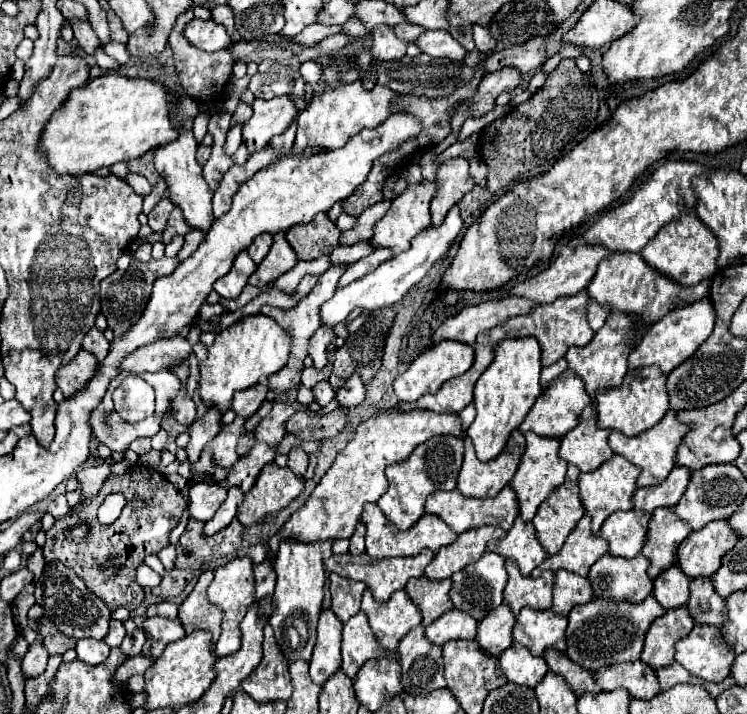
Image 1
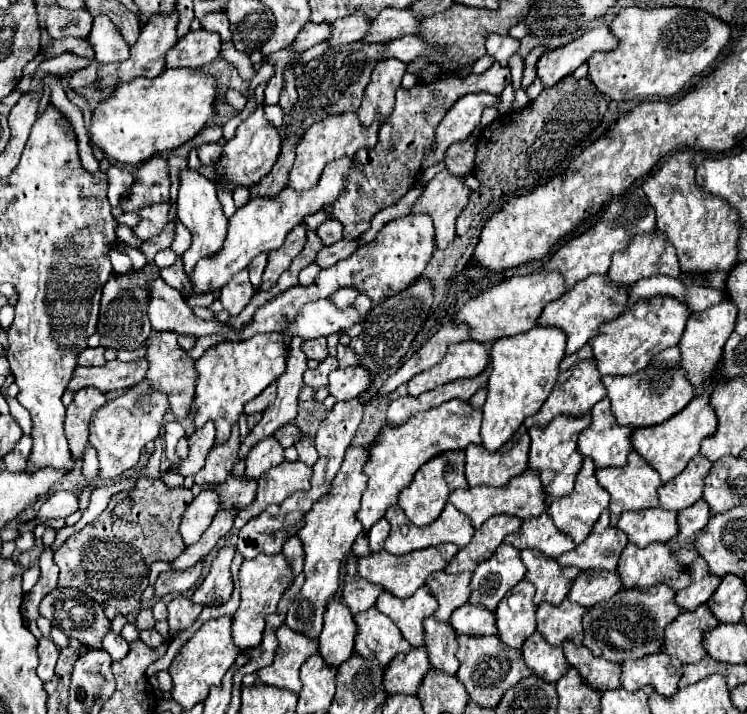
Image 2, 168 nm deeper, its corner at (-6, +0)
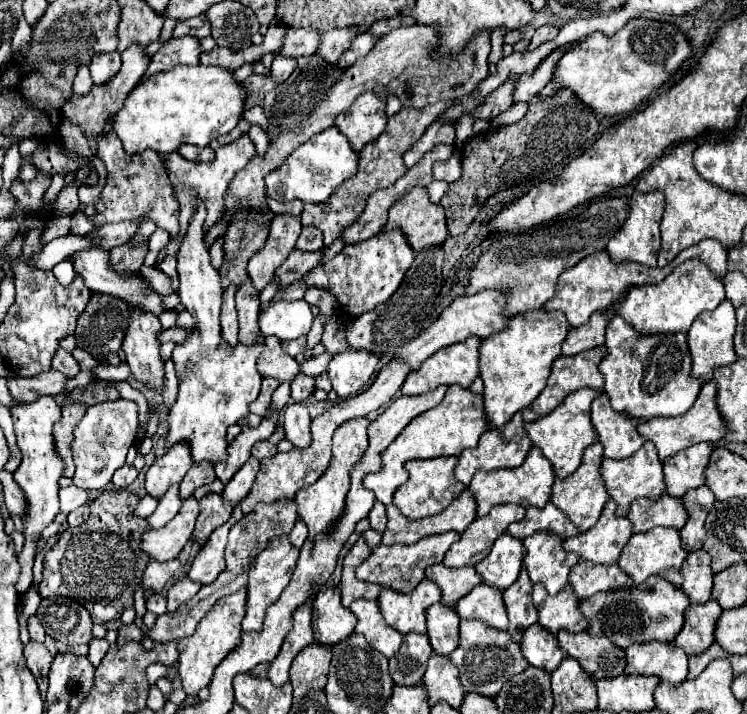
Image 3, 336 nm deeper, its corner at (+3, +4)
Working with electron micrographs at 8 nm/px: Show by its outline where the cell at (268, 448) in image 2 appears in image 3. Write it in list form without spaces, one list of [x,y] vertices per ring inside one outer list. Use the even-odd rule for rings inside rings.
[[[257,458],[247,460],[243,464],[243,468],[229,480],[225,490],[221,492],[223,500],[231,506],[237,506],[251,492],[251,486],[253,486],[253,480],[255,480],[257,472],[259,472],[259,460]]]

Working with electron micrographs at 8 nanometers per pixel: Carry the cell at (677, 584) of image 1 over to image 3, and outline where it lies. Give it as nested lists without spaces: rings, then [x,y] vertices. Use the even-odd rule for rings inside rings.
[[[703,550],[689,552],[681,568],[683,574],[683,592],[691,598],[691,604],[705,604],[711,598],[713,590],[713,570],[711,556]]]

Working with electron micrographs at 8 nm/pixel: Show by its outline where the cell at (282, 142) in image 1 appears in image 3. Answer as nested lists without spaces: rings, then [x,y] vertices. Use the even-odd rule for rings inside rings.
[[[275,56],[273,64],[271,64],[271,78],[277,82],[285,82],[291,72],[295,70],[295,60],[293,58],[285,58],[285,56]]]

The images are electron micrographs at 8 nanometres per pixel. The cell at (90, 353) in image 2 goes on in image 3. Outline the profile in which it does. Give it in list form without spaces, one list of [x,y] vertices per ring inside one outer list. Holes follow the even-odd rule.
[[[59,348],[59,350],[57,350],[57,354],[55,354],[55,358],[53,358],[51,368],[53,368],[53,370],[63,372],[67,378],[73,378],[73,376],[81,370],[81,368],[79,368],[79,364],[77,364],[77,360],[75,360],[69,352],[65,352],[63,348]]]

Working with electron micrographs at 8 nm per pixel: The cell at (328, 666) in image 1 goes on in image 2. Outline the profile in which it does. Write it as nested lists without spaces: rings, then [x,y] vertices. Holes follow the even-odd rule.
[[[332,600],[324,612],[324,628],[318,638],[318,654],[332,668],[338,668],[352,656],[356,624],[348,606]]]

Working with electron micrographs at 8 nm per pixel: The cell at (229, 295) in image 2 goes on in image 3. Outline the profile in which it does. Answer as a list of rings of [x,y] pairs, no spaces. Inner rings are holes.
[[[229,286],[223,292],[223,306],[221,306],[221,334],[229,346],[237,344],[237,310],[235,310],[235,286]]]

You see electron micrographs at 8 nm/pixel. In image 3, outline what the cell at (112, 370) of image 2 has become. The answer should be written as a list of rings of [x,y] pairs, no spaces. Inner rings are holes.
[[[49,370],[31,378],[23,378],[19,374],[7,376],[7,388],[13,404],[31,404],[41,396],[55,396],[63,390],[67,378],[61,372]]]

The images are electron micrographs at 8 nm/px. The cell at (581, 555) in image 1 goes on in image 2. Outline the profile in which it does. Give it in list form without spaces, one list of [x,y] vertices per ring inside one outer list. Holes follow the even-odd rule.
[[[608,510],[602,512],[592,532],[572,552],[564,552],[556,558],[560,566],[576,566],[580,570],[616,570],[620,552],[626,548],[624,532],[610,526]]]

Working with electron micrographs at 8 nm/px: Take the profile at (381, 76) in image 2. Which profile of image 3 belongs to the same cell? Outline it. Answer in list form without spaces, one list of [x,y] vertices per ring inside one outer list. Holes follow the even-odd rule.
[[[365,92],[355,104],[335,118],[335,126],[351,142],[353,152],[361,152],[371,140],[377,140],[387,126],[385,102],[375,92]]]

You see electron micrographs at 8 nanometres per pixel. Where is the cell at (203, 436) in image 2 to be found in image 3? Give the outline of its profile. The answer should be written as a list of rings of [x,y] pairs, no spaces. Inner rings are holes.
[[[181,442],[175,444],[173,448],[169,448],[169,452],[163,458],[155,460],[155,464],[147,470],[147,478],[145,478],[147,494],[161,500],[167,488],[171,484],[179,484],[191,466],[193,462],[187,444]]]

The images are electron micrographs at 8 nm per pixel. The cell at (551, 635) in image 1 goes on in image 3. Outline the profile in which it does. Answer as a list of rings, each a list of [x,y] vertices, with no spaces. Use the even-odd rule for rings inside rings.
[[[535,584],[533,602],[539,612],[539,624],[551,634],[557,634],[563,628],[569,632],[587,630],[587,618],[579,610],[579,598],[575,596],[571,584],[555,596],[549,596],[541,584]]]

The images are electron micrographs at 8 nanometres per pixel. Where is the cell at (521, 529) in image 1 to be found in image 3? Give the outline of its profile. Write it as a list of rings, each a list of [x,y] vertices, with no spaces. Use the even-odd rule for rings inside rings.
[[[547,502],[543,508],[527,508],[527,514],[521,522],[513,522],[507,528],[507,534],[525,540],[527,536],[533,536],[535,532],[555,532],[563,538],[571,538],[579,534],[579,528],[575,528],[575,524],[571,524],[571,520],[567,520],[567,516],[563,516],[563,512],[559,512],[559,508],[555,508],[555,504]]]

